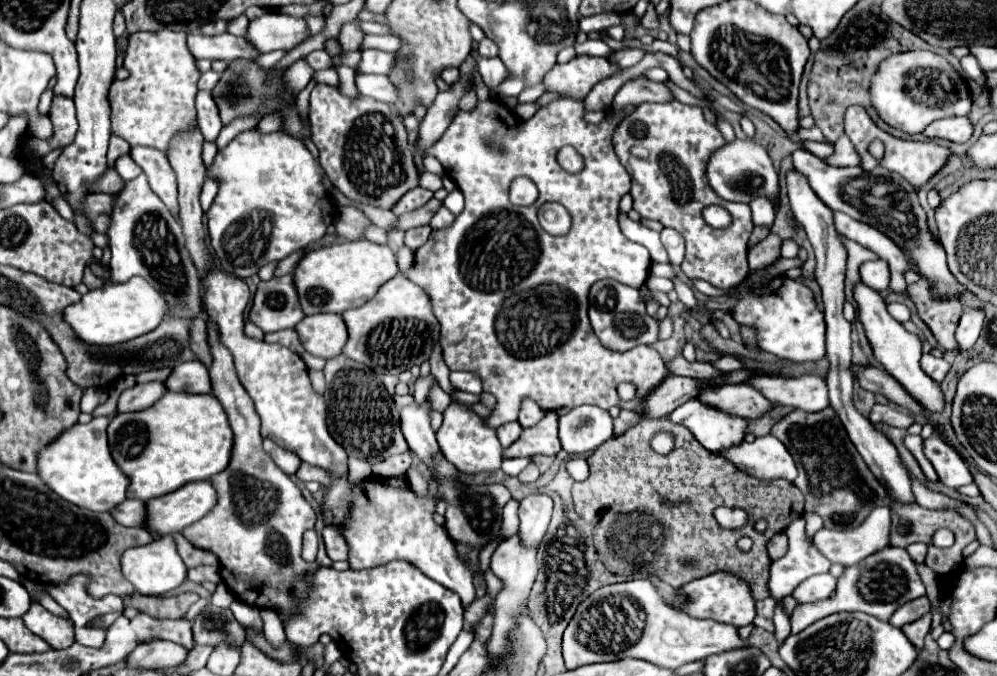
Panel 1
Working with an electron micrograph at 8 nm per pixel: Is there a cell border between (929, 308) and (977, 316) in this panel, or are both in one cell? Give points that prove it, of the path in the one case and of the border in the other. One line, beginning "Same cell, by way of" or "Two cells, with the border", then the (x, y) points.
Two cells, with the border (957, 350), (958, 343), (956, 342), (954, 334), (956, 328), (958, 327), (961, 315), (963, 314), (963, 306)

